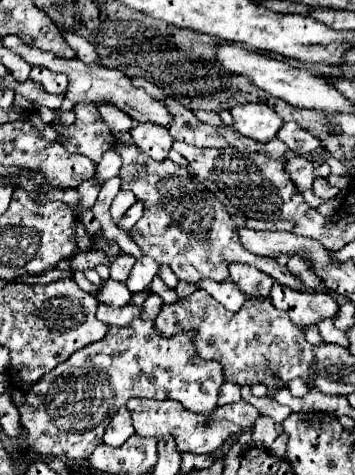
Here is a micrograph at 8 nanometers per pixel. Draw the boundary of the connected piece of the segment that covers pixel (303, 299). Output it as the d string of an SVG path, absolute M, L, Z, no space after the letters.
M280 283L272 285L270 301L278 309L286 311L298 327L318 323L320 319L334 317L338 313L338 303L326 293L300 293L284 287Z

